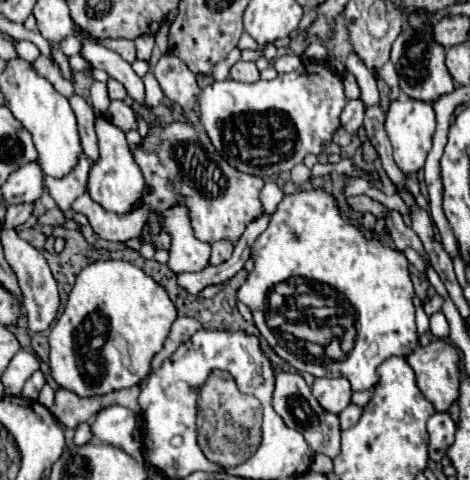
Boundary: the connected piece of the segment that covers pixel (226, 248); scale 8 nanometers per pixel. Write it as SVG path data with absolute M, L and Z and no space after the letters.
M220 239L212 245L212 257L210 257L210 265L220 265L224 261L228 261L232 257L234 245L228 239Z

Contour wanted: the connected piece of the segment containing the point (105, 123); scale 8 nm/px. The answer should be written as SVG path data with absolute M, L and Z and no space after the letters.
M96 117L96 135L98 135L100 157L92 163L92 169L88 175L88 193L106 211L124 215L140 199L140 193L144 189L144 177L132 159L132 151L126 143L122 129L118 129L106 117Z

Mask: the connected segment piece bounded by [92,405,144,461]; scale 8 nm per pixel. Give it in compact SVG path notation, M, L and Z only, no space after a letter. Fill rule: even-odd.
M114 405L96 415L96 419L92 423L92 433L102 443L116 445L116 447L124 449L128 455L136 457L138 461L144 461L142 443L134 441L134 437L132 437L136 425L138 425L136 415L130 409Z

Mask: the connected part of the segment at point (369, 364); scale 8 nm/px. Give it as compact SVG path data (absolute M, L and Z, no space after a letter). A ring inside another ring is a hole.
M310 189L310 191L298 191L292 195L286 195L280 201L278 209L272 213L268 229L254 241L250 249L252 249L252 259L254 259L254 271L238 287L236 297L252 311L254 325L260 331L260 335L266 339L266 343L294 369L302 373L304 371L312 373L314 377L346 377L354 391L364 391L364 389L372 389L374 383L378 381L376 367L382 361L394 355L406 357L408 353L412 353L412 349L418 347L418 333L416 333L416 323L414 323L414 303L412 303L414 285L412 285L410 271L408 271L408 259L404 257L402 251L384 245L380 239L366 237L360 231L360 227L356 227L350 219L344 217L344 213L338 207L336 197L330 191ZM288 277L308 277L308 279L314 279L314 281L320 281L320 283L326 283L338 289L338 301L340 301L338 305L342 307L334 309L332 313L346 313L348 323L356 327L356 345L352 353L348 353L348 357L340 361L340 365L320 365L320 359L316 357L316 353L300 353L300 349L288 349L284 343L280 343L274 337L274 333L266 325L264 309L266 309L268 291L276 283L288 281Z

